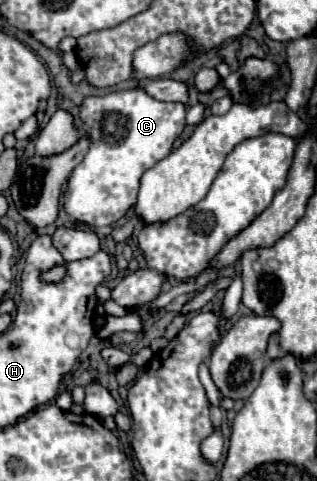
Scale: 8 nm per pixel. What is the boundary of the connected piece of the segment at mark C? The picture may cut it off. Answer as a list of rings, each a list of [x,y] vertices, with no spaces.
[[[136,85],[132,89],[112,91],[106,95],[88,95],[80,103],[80,119],[84,123],[84,131],[90,139],[90,147],[86,157],[80,165],[72,171],[72,177],[68,179],[68,189],[64,195],[64,209],[70,217],[78,219],[84,225],[112,225],[118,219],[126,215],[130,207],[136,203],[140,177],[144,171],[148,171],[152,165],[156,165],[160,159],[164,159],[172,151],[172,143],[178,139],[178,135],[186,127],[186,107],[180,103],[166,103],[158,101],[152,95],[144,91],[142,85]]]

